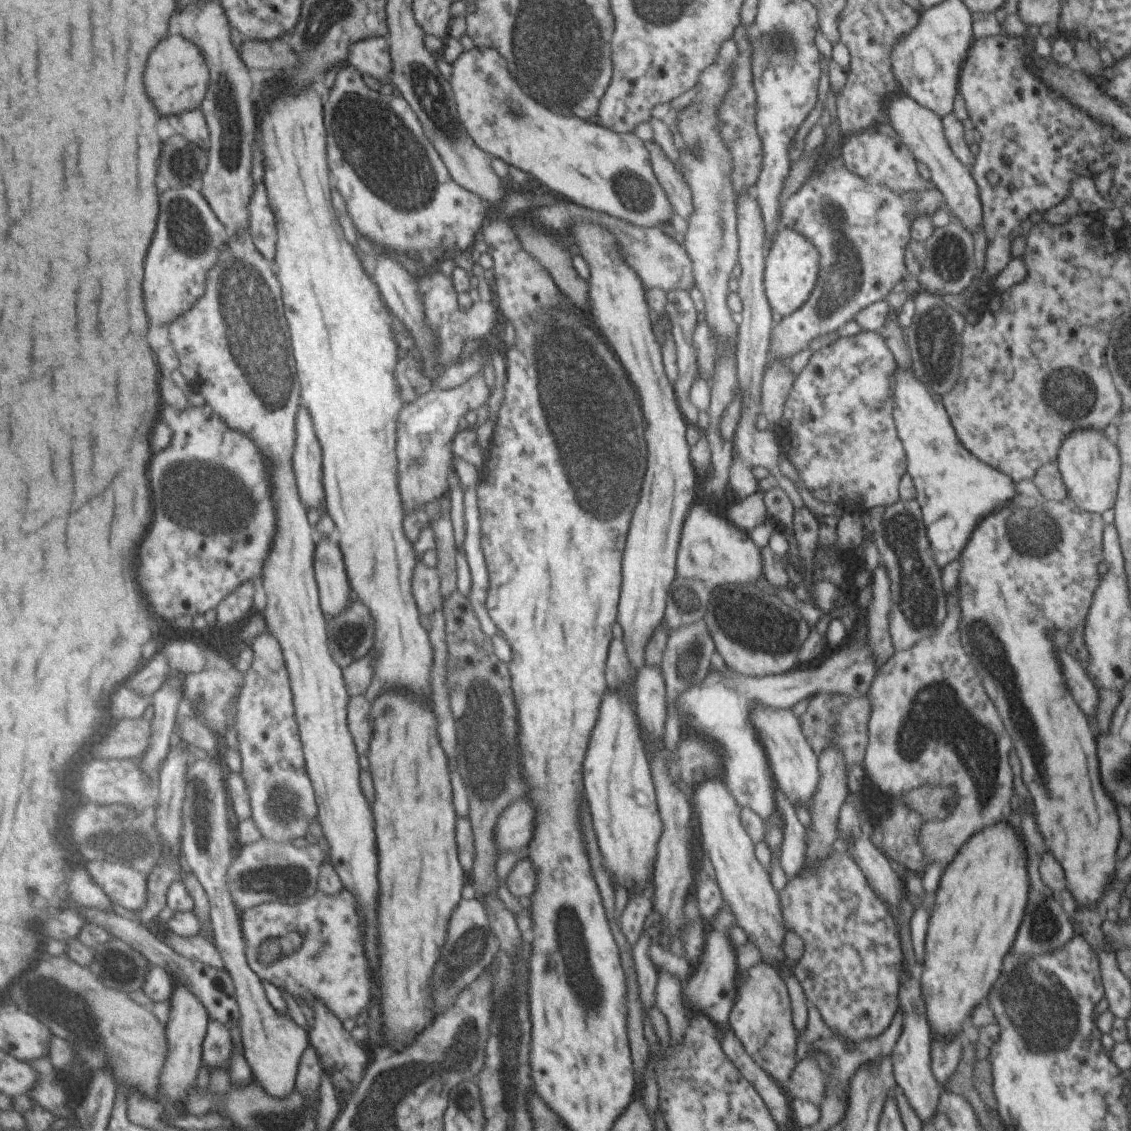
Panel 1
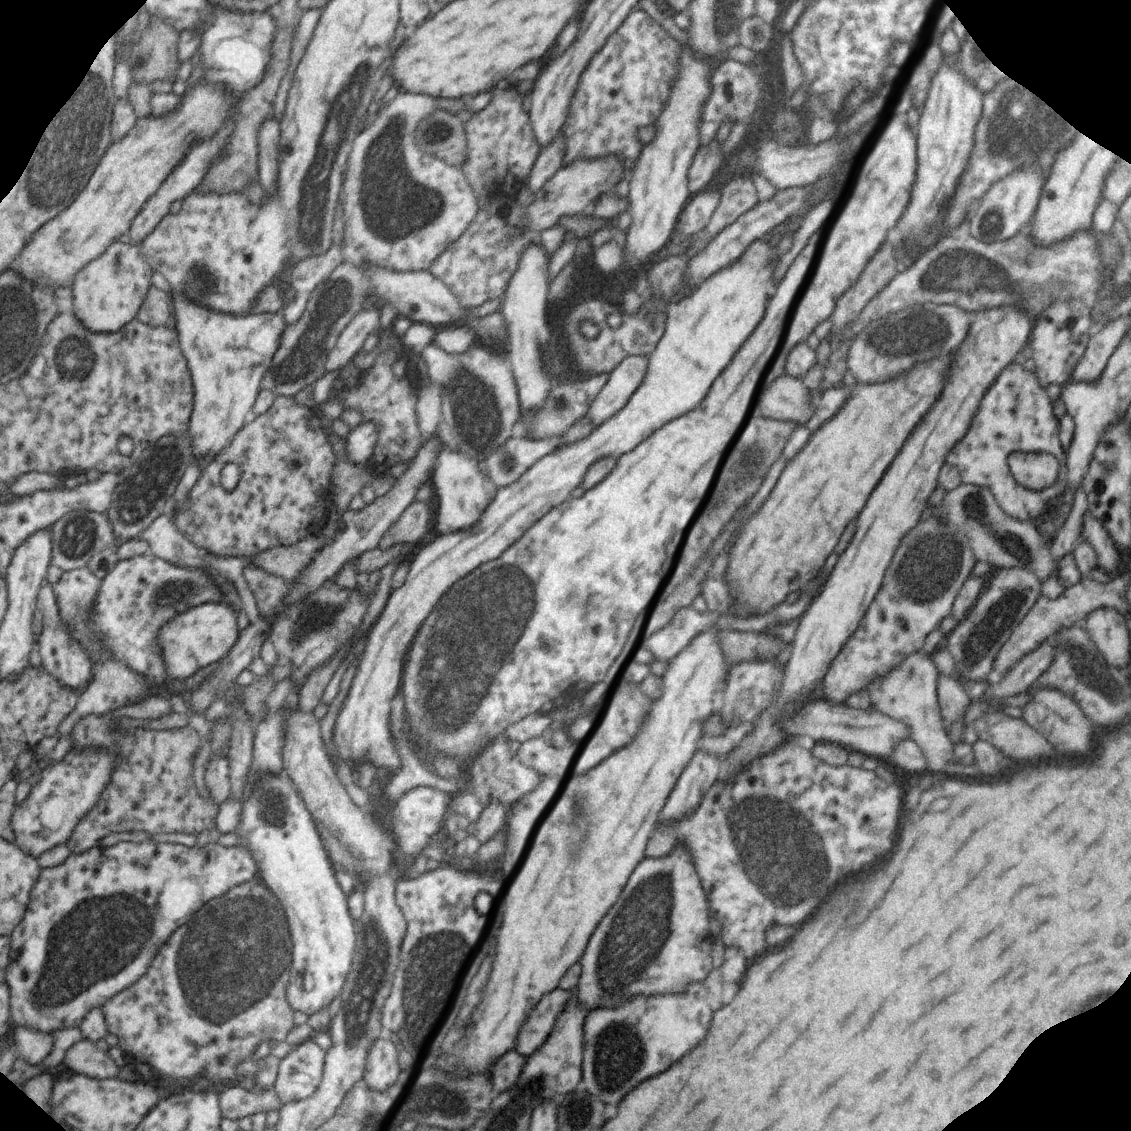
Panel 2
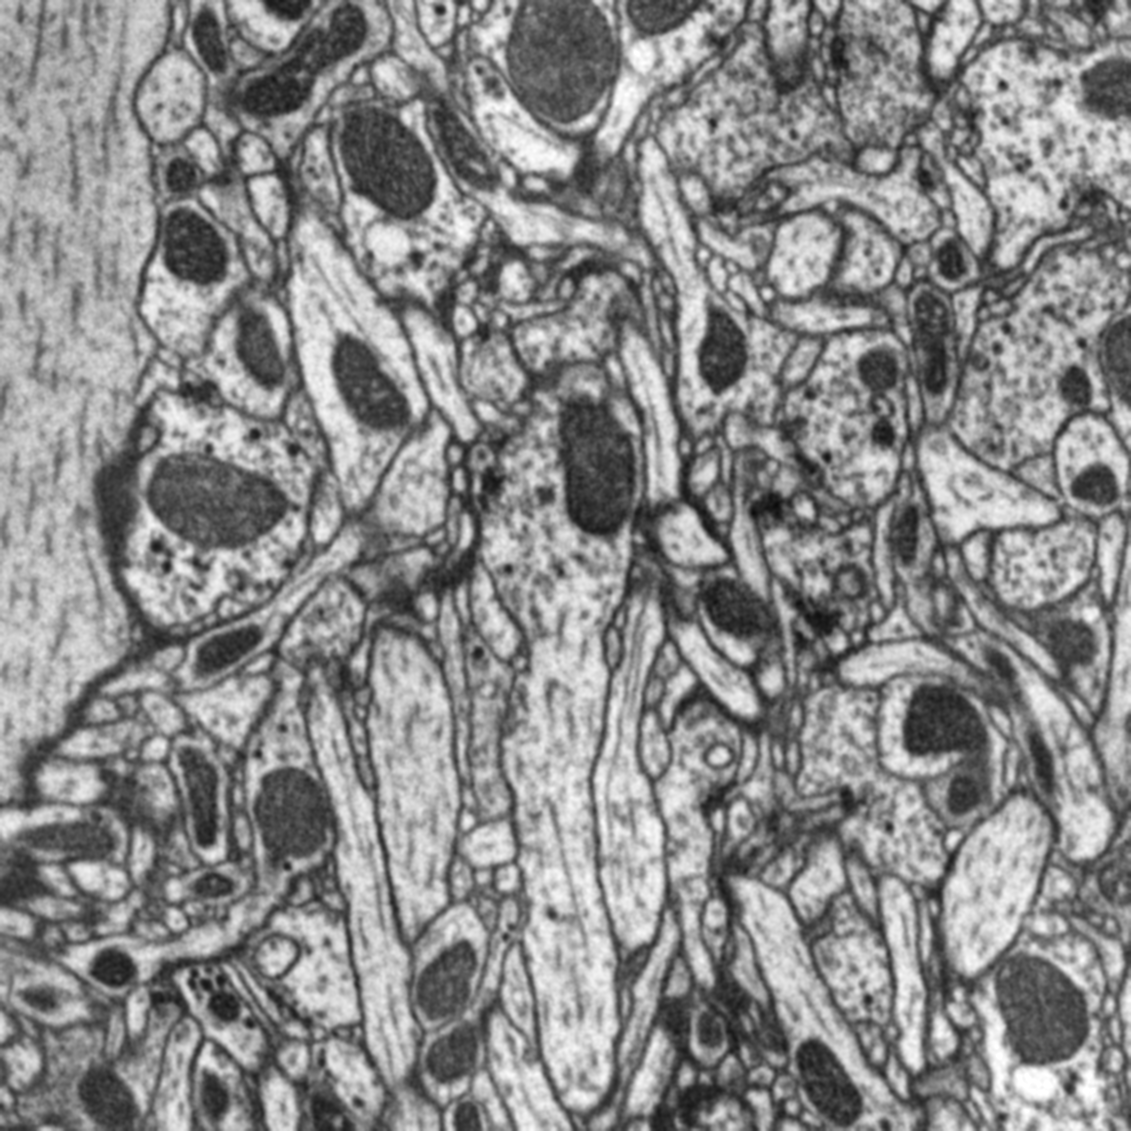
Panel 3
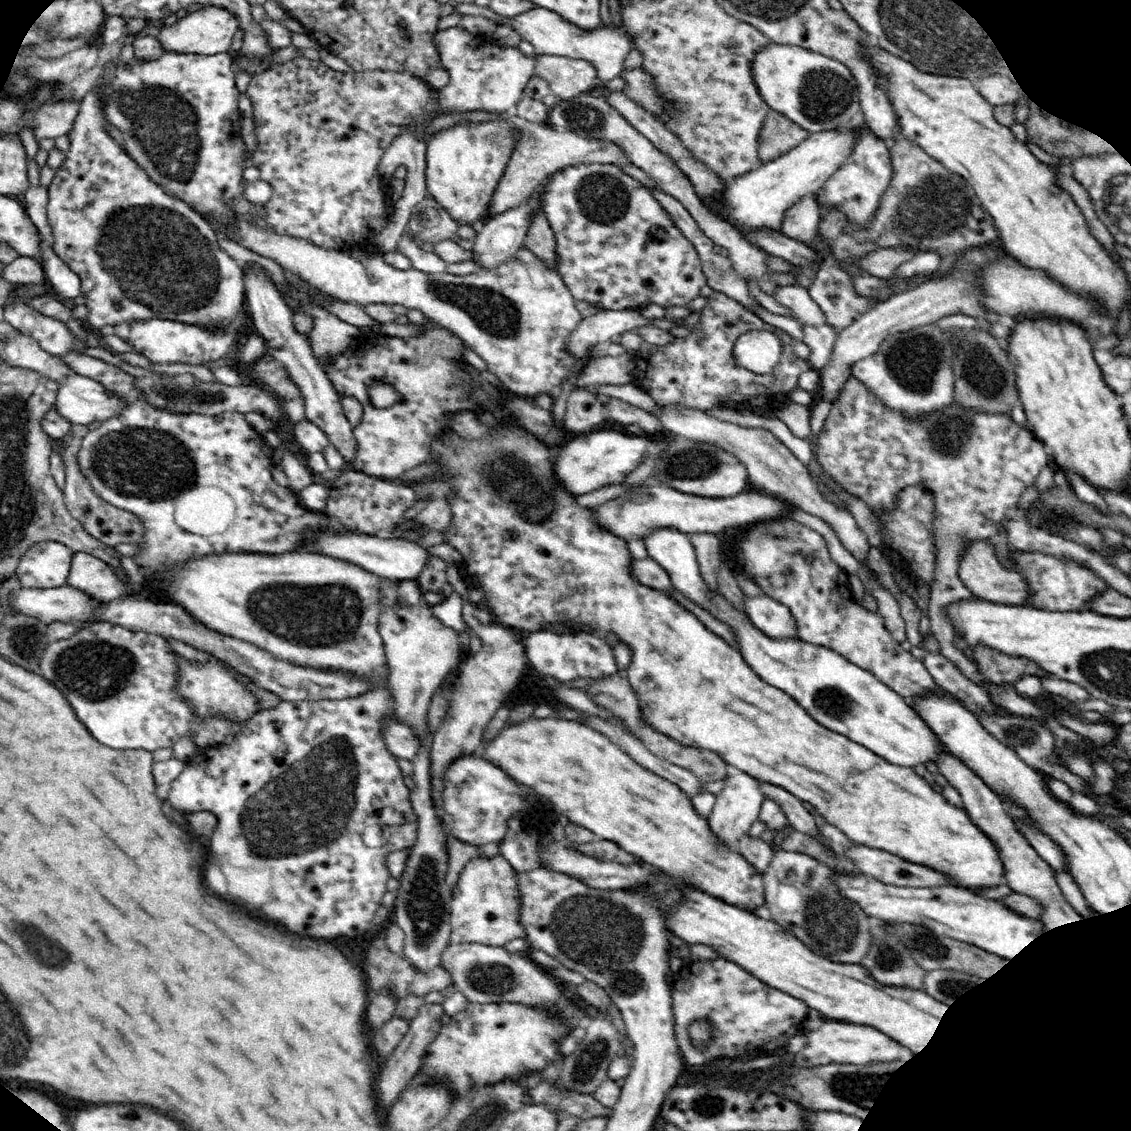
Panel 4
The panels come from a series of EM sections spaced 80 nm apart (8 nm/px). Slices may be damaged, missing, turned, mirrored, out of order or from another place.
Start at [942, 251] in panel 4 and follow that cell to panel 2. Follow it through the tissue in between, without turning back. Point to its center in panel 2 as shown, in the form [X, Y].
[235, 170]

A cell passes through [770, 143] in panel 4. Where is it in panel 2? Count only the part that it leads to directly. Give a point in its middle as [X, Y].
[156, 312]

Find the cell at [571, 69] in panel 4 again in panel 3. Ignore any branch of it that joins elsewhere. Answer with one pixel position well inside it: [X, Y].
[953, 267]

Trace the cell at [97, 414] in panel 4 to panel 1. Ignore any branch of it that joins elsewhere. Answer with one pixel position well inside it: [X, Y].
[371, 58]

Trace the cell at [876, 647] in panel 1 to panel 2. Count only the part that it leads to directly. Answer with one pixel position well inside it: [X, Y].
[351, 340]

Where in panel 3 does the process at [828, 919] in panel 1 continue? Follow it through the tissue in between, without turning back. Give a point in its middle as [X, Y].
[852, 958]

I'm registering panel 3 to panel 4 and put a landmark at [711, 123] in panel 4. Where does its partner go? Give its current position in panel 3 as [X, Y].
[1005, 411]

